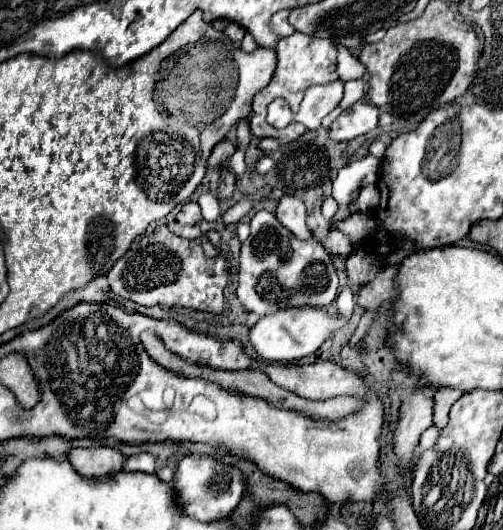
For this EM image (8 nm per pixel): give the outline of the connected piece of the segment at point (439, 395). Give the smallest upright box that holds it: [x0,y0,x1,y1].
[433,388,463,428]

